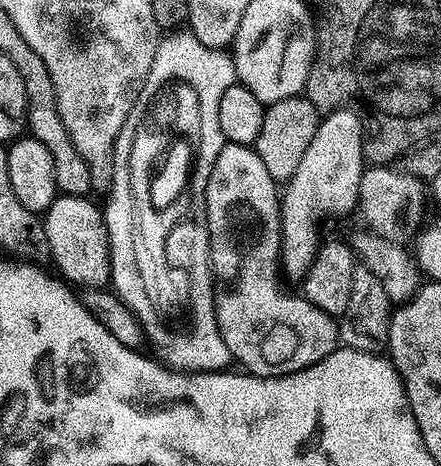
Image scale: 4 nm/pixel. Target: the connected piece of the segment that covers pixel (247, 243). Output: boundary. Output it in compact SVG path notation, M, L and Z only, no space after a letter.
M227 143L217 156L213 164L213 171L208 177L208 188L205 189L205 205L207 210L208 241L211 247L211 275L215 278L215 307L217 313L217 325L221 329L221 337L225 337L225 345L229 345L229 353L236 364L240 363L244 372L261 377L275 377L288 375L294 371L305 369L333 353L340 346L339 324L332 316L327 315L317 305L313 305L302 294L287 291L284 276L281 274L281 256L283 254L283 216L281 214L281 191L277 188L277 180L269 177L269 169L257 157L254 146L246 143Z

